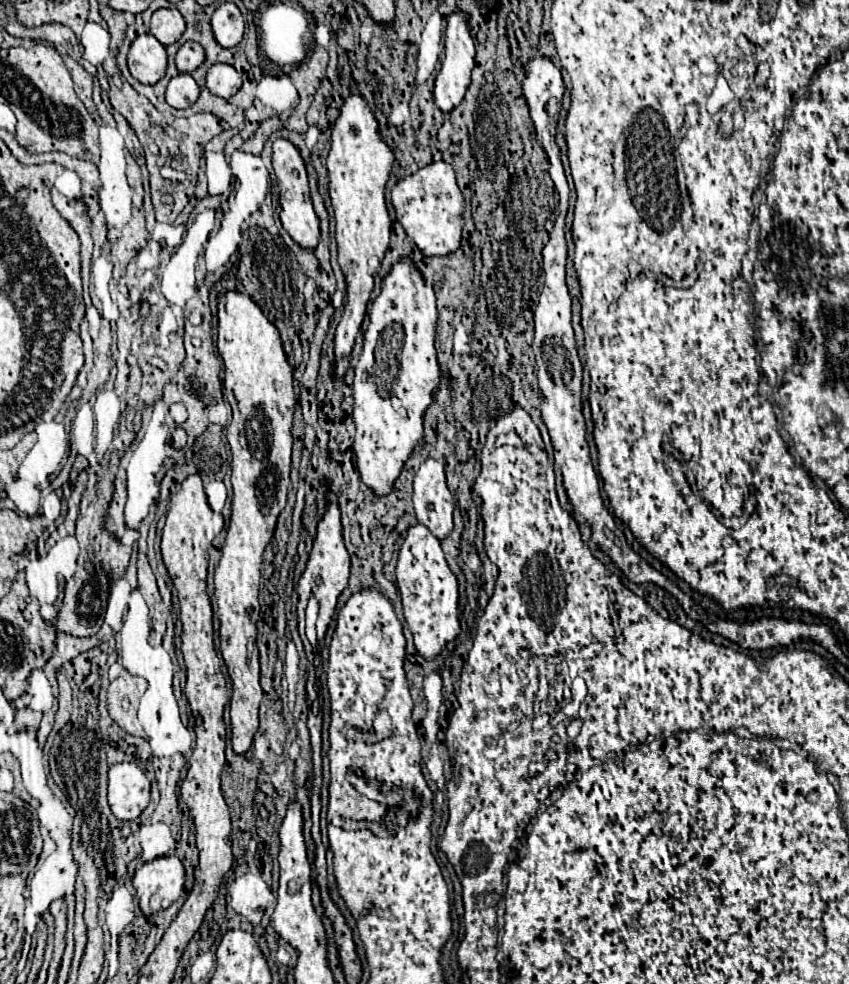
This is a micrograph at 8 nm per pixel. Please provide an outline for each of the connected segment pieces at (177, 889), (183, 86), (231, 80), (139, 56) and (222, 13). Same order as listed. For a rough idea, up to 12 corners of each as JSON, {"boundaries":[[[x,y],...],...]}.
{"boundaries":[[[178,856],[136,868],[136,896],[144,914],[166,910],[184,890]],[[190,74],[168,82],[166,102],[172,108],[188,108],[200,88]],[[214,64],[206,74],[212,94],[230,98],[242,78],[230,64]],[[152,34],[130,46],[128,70],[142,84],[166,72],[166,48]],[[234,2],[212,14],[212,32],[222,48],[236,48],[244,18]]]}

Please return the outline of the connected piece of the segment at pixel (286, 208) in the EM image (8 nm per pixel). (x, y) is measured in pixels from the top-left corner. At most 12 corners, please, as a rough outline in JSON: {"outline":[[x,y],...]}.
{"outline":[[272,144],[280,220],[302,246],[316,248],[320,220],[296,146]]}

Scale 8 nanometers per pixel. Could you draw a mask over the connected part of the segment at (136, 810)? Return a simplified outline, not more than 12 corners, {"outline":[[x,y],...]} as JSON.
{"outline":[[136,762],[108,770],[116,818],[134,820],[150,804],[150,780]]}

